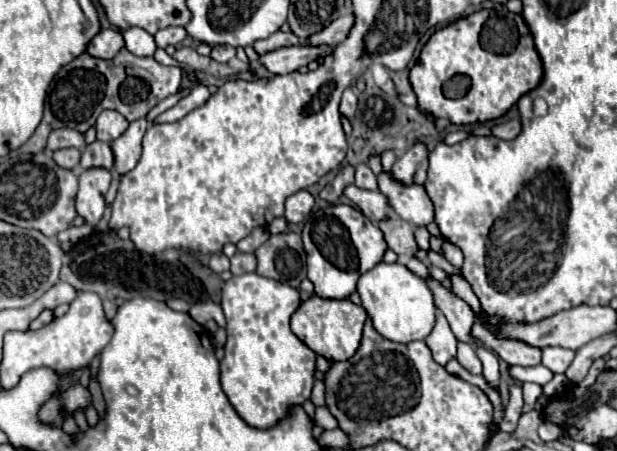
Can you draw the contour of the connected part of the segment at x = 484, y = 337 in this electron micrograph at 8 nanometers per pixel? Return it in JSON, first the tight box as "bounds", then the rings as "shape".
{"bounds":[472,322,542,368],"shape":[[[478,322],[472,326],[472,338],[480,340],[486,348],[494,350],[508,366],[530,368],[530,366],[538,366],[542,360],[542,352],[538,348],[532,348],[518,340],[498,340]]]}

